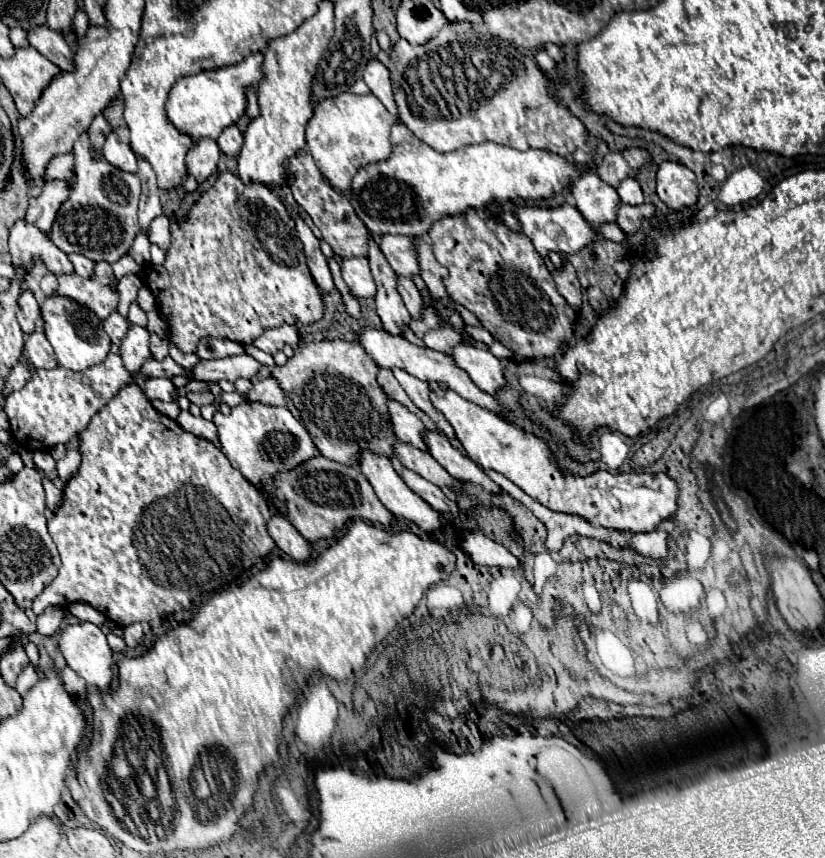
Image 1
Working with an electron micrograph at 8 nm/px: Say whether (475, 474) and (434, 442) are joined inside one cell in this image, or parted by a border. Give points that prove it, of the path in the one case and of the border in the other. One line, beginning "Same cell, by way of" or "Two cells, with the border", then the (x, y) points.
Same cell, by way of (461, 463), (448, 454)

